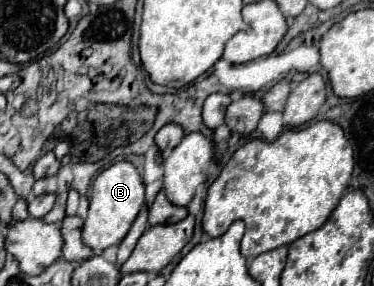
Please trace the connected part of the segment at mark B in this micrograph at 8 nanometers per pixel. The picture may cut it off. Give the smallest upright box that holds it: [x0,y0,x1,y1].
[83,160,145,252]

